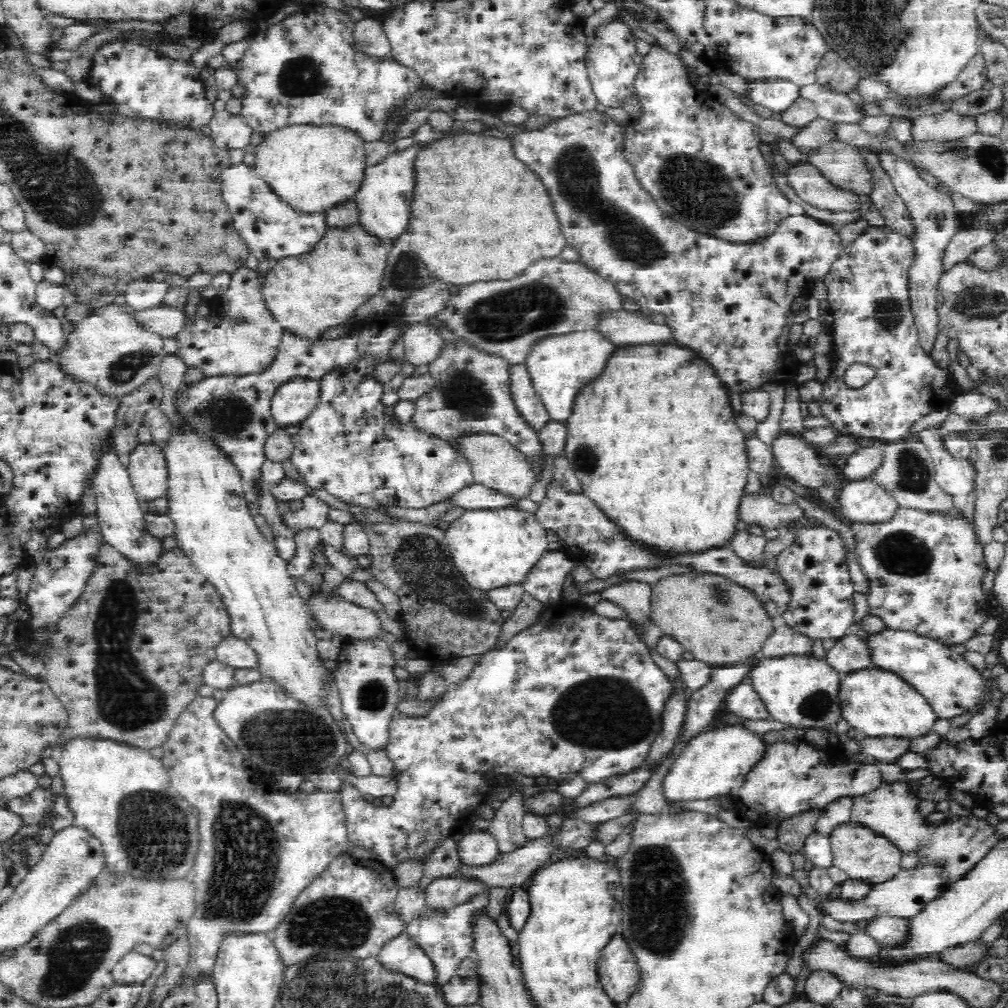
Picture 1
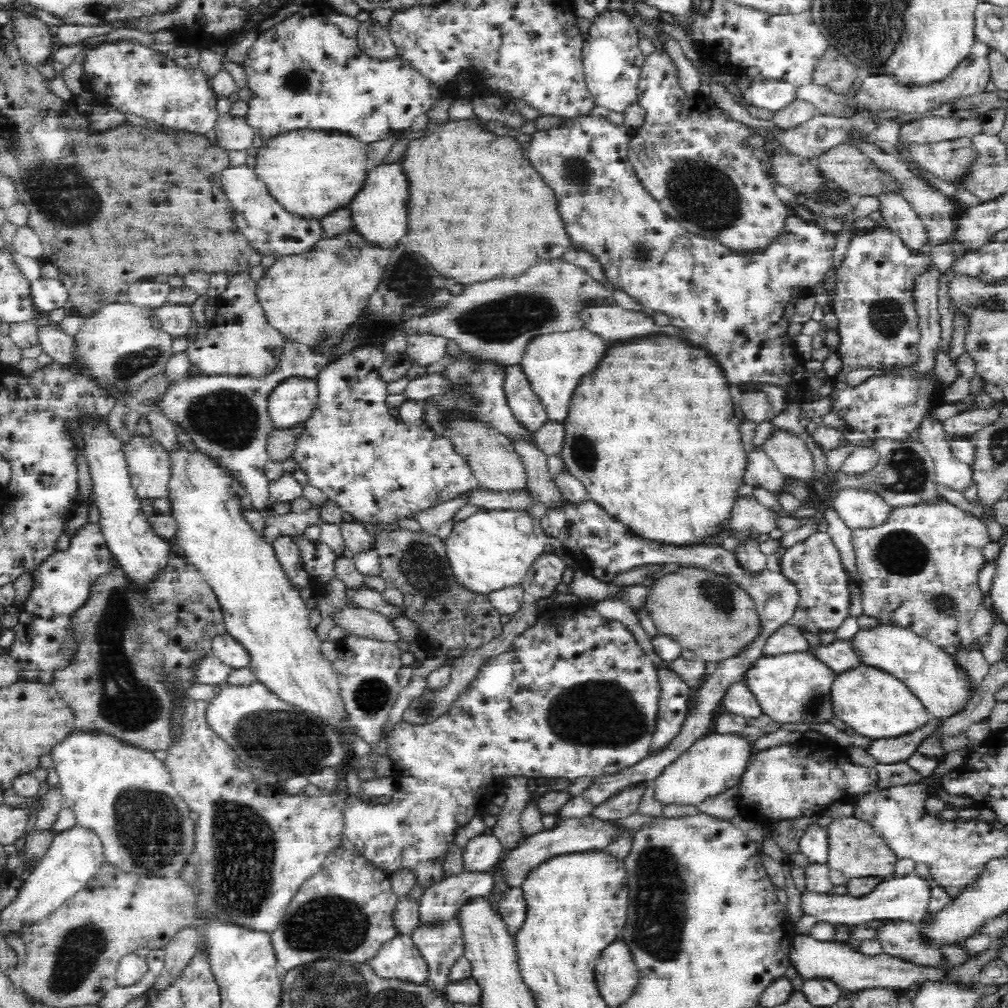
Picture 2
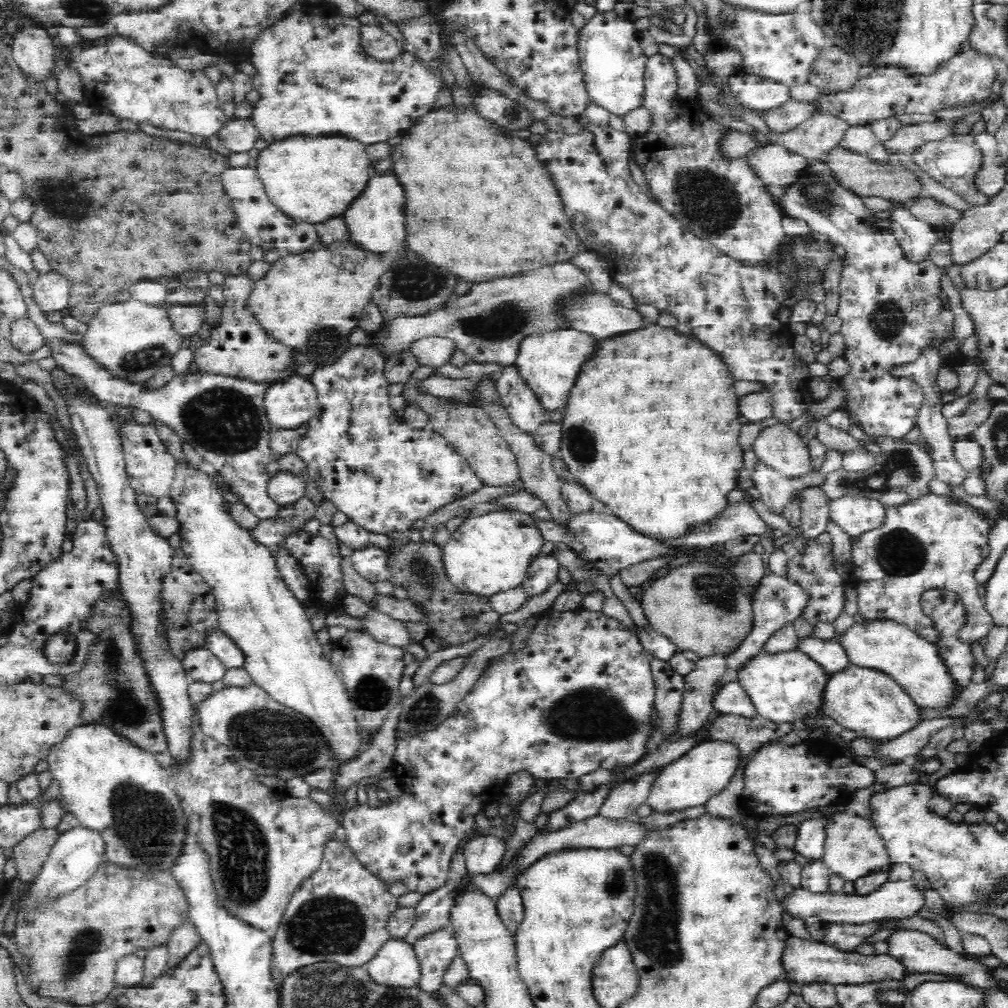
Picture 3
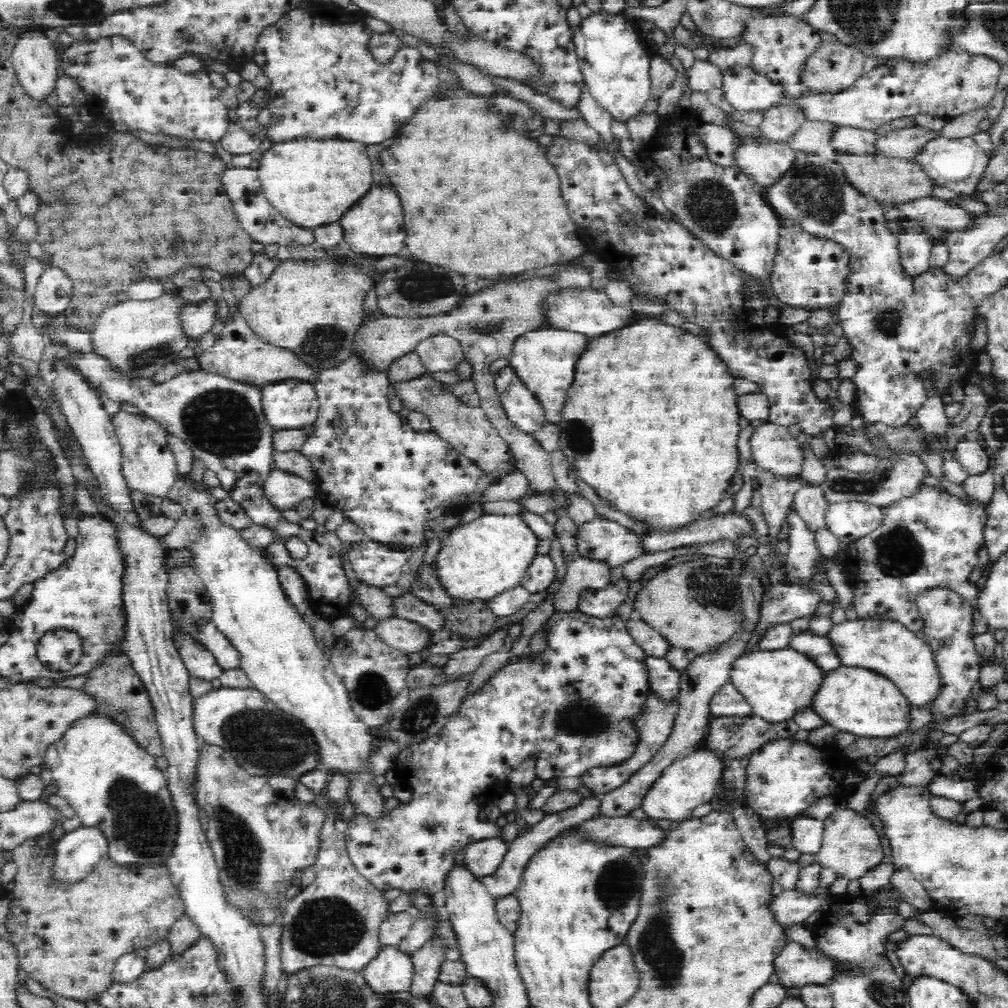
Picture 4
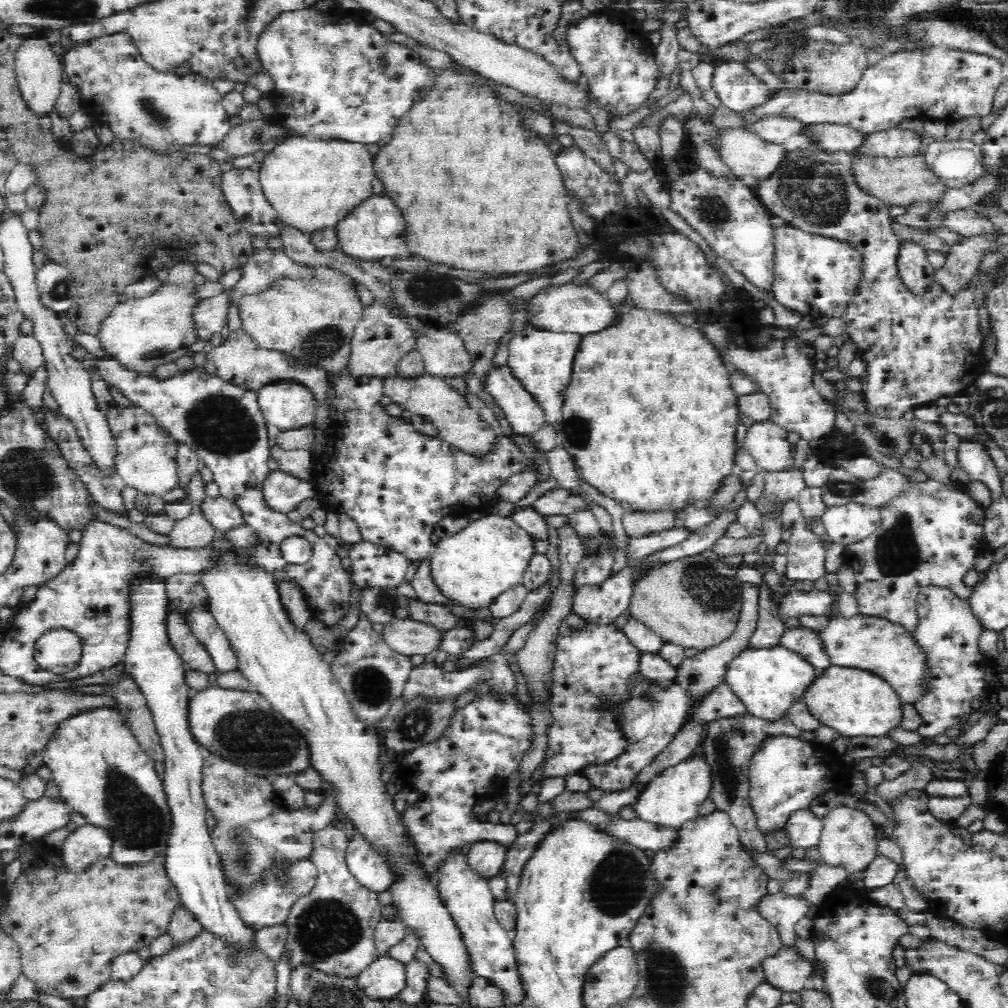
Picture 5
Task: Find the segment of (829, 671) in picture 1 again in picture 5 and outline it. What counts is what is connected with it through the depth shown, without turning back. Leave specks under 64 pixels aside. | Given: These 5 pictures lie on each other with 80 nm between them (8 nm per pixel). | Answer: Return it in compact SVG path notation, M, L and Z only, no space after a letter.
M782 645L772 648L748 648L727 665L724 682L740 697L748 713L769 722L785 718L792 704L804 699L804 694L818 676L812 663Z

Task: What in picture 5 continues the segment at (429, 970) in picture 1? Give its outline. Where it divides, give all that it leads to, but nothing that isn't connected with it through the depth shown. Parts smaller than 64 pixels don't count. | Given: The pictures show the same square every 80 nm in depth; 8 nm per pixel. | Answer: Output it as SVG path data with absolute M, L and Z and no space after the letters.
M388 952L379 954L377 960L360 971L357 985L369 998L389 1001L406 989L406 966Z

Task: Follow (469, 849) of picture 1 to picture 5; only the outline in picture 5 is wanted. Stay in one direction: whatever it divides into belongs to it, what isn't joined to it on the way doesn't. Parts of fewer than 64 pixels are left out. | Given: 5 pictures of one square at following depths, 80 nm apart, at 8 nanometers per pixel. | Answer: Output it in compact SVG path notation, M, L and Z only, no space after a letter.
M482 841L473 843L465 857L478 876L489 879L500 872L507 852L508 847L498 842Z

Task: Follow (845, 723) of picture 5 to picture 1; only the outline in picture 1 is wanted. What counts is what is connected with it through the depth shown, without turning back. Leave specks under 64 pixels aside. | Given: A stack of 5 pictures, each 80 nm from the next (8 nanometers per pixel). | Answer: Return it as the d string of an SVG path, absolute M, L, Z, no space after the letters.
M878 667L856 670L843 676L838 694L843 719L850 727L856 728L858 735L912 740L918 736L926 736L939 720L936 711L920 691L916 691L900 675Z

